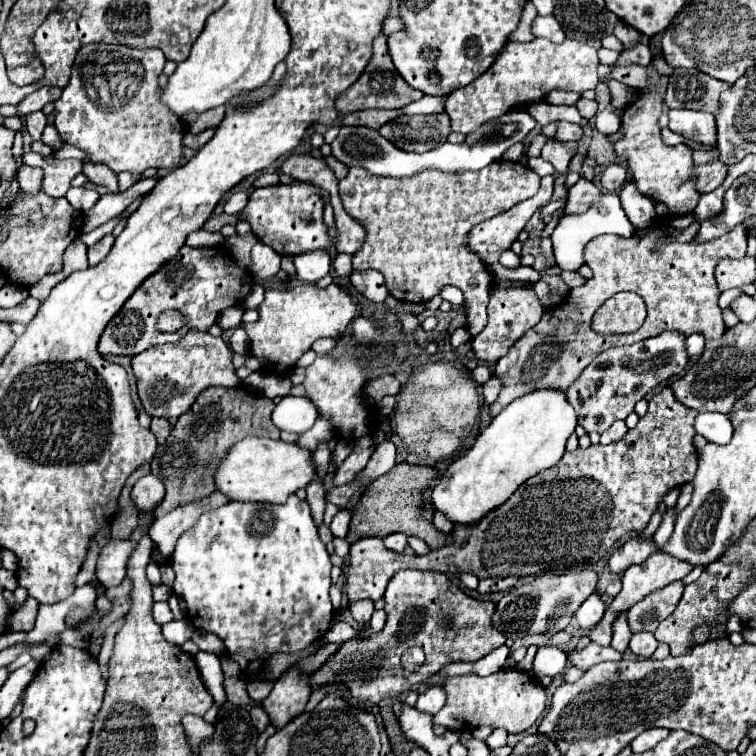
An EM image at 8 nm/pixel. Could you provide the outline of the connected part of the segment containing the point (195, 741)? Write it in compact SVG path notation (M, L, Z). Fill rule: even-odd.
M184 715L182 717L182 725L188 729L188 737L190 737L190 743L198 749L200 741L204 739L210 739L212 737L212 731L214 727L210 723L206 723L202 717L196 717L196 715Z

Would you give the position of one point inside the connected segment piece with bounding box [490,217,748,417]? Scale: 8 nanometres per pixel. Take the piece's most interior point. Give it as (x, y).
(676, 281)

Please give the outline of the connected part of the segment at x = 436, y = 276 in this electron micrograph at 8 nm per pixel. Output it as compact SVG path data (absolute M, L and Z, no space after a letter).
M496 161L488 167L474 173L430 173L424 171L420 175L412 175L408 179L384 179L368 175L368 171L360 171L360 167L352 167L344 179L340 179L340 199L350 217L358 219L366 227L366 243L354 255L354 271L378 269L388 285L390 295L400 301L426 303L432 299L440 287L456 285L464 293L464 301L468 305L466 321L470 335L478 335L486 323L486 305L490 297L492 275L482 263L478 255L472 255L464 245L464 237L468 231L486 219L496 217L518 205L522 199L534 195L534 171L526 163L514 161Z

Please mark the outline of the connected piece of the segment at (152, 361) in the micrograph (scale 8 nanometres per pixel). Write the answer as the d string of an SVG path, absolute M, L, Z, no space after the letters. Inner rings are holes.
M188 331L174 345L156 345L134 355L132 369L138 381L138 397L150 417L180 417L204 389L236 387L240 383L232 365L232 349L226 341L200 331Z

